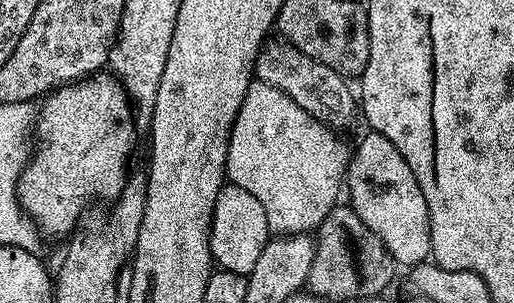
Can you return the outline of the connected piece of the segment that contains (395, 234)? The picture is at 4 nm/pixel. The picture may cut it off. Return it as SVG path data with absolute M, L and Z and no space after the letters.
M368 131L367 137L350 153L347 161L346 195L351 195L349 207L356 212L385 242L389 254L396 265L414 266L422 264L431 254L431 235L429 234L429 210L425 206L425 194L409 170L409 162L401 158L397 146L380 132Z

